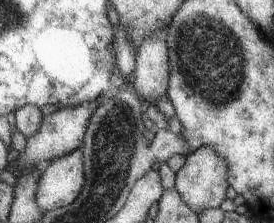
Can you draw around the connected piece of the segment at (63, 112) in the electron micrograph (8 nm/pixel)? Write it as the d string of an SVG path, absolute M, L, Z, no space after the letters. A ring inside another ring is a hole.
M88 101L73 107L62 107L41 118L36 134L25 140L24 150L19 154L17 169L20 173L24 169L41 169L53 158L64 153L69 153L76 147L81 146L85 126L90 113L96 108L98 101Z

